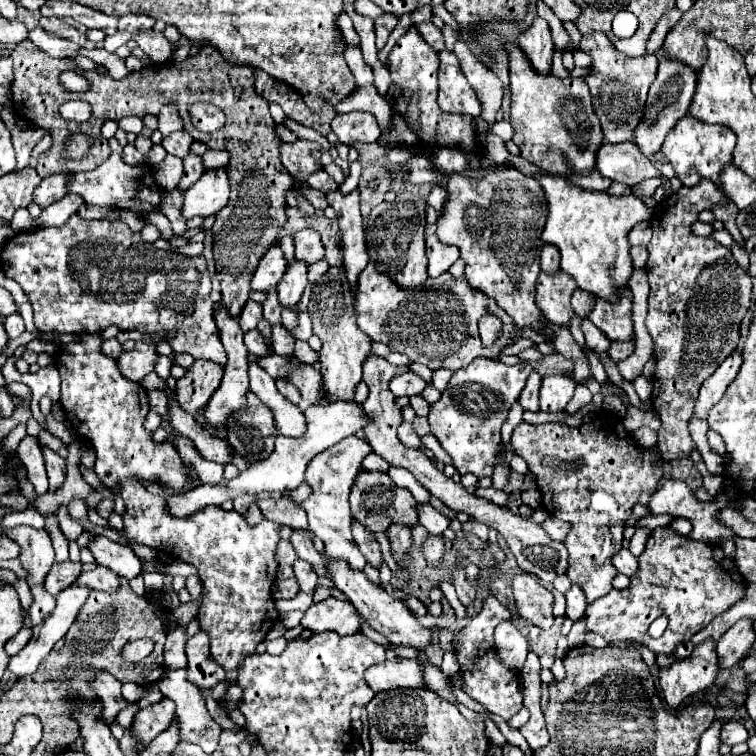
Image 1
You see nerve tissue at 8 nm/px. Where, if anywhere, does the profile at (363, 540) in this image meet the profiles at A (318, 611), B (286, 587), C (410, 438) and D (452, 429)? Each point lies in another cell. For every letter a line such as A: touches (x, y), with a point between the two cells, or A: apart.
A: apart
B: apart
C: apart
D: apart

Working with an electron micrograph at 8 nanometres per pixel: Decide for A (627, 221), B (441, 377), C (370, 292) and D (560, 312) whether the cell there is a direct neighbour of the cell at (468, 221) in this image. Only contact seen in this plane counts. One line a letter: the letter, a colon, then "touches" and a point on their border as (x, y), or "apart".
A: touches (547, 208)
B: apart
C: touches (488, 296)
D: touches (538, 304)

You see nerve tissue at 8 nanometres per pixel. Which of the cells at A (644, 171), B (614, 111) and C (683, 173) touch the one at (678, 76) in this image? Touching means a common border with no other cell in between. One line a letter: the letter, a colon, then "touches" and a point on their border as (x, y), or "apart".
A: touches (641, 150)
B: touches (646, 98)
C: touches (670, 131)

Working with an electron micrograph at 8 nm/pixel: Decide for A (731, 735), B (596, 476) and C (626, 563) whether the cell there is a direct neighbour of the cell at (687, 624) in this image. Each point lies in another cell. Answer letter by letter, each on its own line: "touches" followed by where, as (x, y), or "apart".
A: apart
B: touches (599, 597)
C: touches (637, 568)

